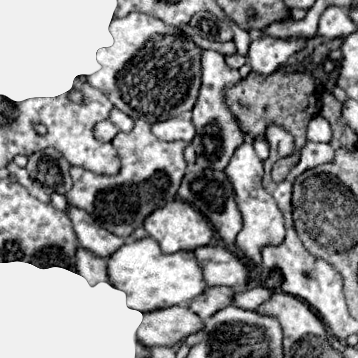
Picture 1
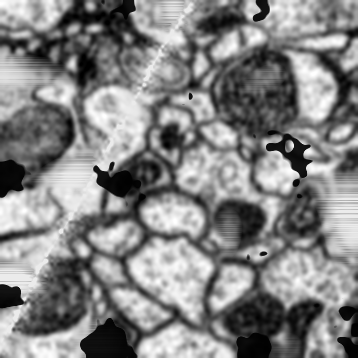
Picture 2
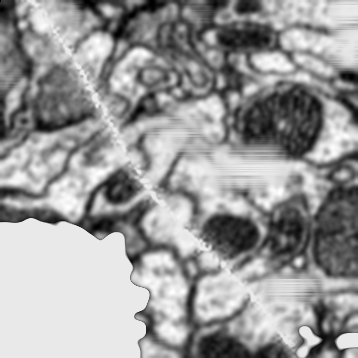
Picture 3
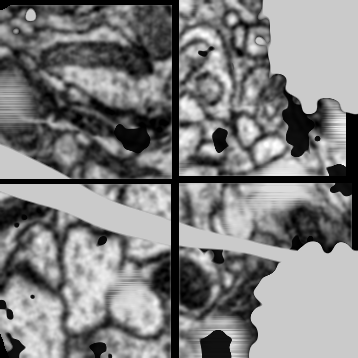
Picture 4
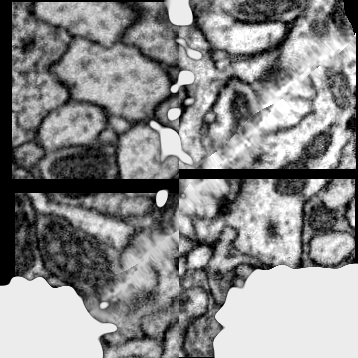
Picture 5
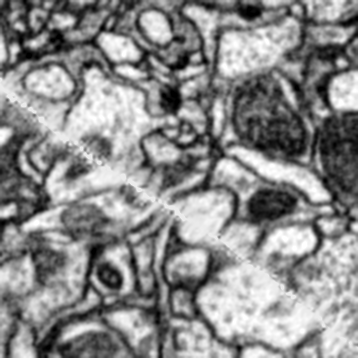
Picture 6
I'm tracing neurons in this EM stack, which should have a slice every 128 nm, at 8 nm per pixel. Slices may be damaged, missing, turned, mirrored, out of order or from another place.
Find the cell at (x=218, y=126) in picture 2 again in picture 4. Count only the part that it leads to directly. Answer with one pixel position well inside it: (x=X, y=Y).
(x=237, y=214)

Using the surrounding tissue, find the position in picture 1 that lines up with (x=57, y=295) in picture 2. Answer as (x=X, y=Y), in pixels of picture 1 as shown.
(x=228, y=348)

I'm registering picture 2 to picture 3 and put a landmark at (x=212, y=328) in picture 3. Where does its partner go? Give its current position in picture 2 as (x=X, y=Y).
(x=251, y=300)

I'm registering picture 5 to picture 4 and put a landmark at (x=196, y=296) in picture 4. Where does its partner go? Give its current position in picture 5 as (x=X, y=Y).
(x=71, y=166)

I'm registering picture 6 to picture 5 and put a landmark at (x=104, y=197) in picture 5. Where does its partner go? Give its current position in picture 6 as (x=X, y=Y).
(x=244, y=190)

